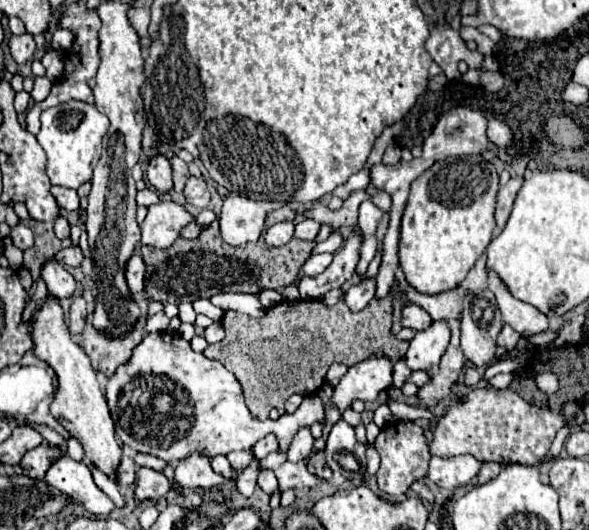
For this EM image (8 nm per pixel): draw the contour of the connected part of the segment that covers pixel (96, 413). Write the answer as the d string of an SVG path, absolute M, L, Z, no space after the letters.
M47 300L43 310L33 318L33 342L35 354L45 360L59 378L59 390L51 402L51 414L73 438L79 440L85 450L85 462L97 466L109 480L115 480L117 464L121 464L123 456L123 444L117 440L115 424L111 420L105 394L95 378L95 370L91 368L83 348L71 340L63 322L63 310L55 300Z

